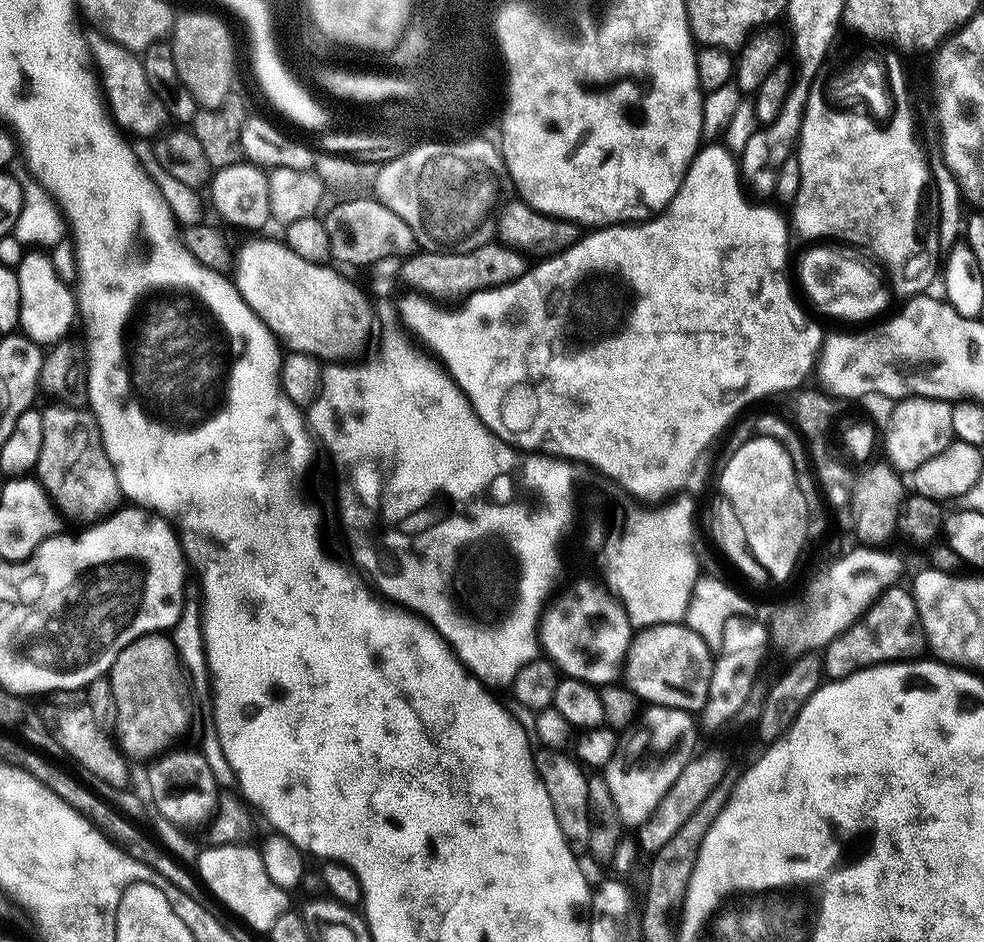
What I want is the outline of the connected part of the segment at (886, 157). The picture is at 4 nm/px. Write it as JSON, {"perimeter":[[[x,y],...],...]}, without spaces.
{"perimeter":[[[888,56],[882,60],[882,67],[886,73],[891,103],[894,105],[885,124],[860,110],[835,112],[828,105],[820,86],[814,86],[810,90],[810,98],[806,102],[802,118],[800,143],[794,153],[802,170],[802,182],[798,186],[795,200],[790,204],[790,224],[808,242],[820,242],[825,239],[823,236],[833,236],[836,239],[832,239],[833,241],[849,240],[852,244],[869,248],[884,263],[891,291],[897,297],[900,295],[900,298],[911,298],[927,293],[931,289],[928,287],[936,280],[936,272],[938,276],[938,269],[942,264],[938,230],[940,214],[936,210],[936,190],[931,185],[930,160],[927,155],[924,157],[924,152],[916,141],[916,120],[908,105],[908,80],[904,77],[904,64],[896,56]]]}

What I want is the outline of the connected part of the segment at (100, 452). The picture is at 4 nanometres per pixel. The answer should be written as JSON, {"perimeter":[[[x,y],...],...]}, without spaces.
{"perimeter":[[[52,402],[43,413],[42,454],[38,454],[35,470],[40,484],[67,515],[69,512],[78,520],[95,522],[109,515],[122,497],[118,474],[104,449],[104,438],[95,416],[83,407],[63,402]]]}

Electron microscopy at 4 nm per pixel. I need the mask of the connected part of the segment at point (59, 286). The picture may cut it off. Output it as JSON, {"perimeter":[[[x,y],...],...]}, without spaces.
{"perimeter":[[[44,250],[25,251],[22,262],[15,268],[18,274],[18,290],[22,290],[22,310],[20,311],[19,331],[29,336],[32,341],[41,346],[57,344],[65,339],[72,328],[72,323],[78,320],[78,301],[70,287],[69,281],[58,278],[58,270],[54,270],[51,255]]]}

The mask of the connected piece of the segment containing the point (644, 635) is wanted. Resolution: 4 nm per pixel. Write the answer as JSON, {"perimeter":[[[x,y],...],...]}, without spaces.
{"perimeter":[[[687,623],[657,624],[654,628],[633,635],[624,676],[627,687],[641,701],[648,700],[644,702],[649,705],[657,704],[699,714],[708,705],[715,666],[713,649],[698,633],[690,630]]]}

